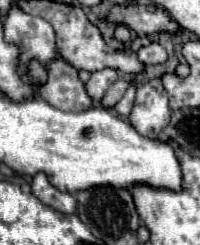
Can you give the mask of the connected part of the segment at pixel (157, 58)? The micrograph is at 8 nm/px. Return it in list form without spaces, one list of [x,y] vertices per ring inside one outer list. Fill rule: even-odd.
[[[151,43],[147,47],[141,47],[137,51],[137,57],[145,65],[157,65],[157,63],[165,63],[167,61],[167,51],[159,43]]]

